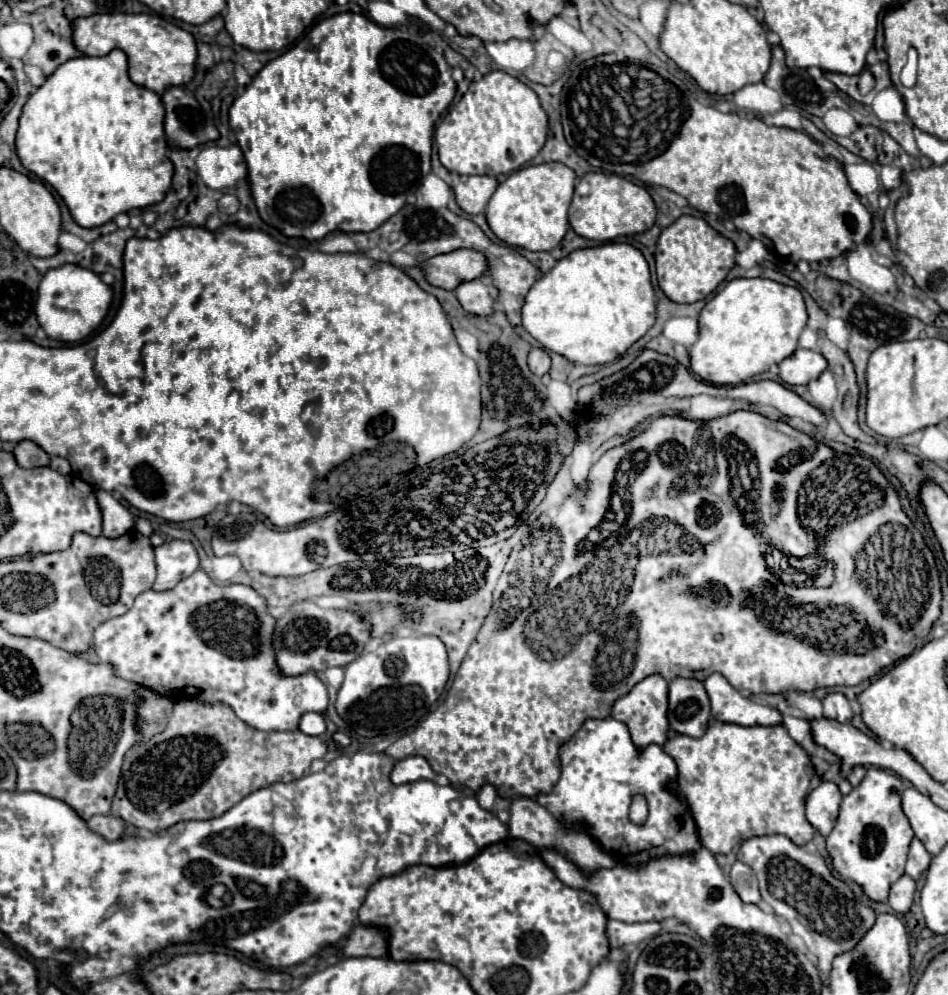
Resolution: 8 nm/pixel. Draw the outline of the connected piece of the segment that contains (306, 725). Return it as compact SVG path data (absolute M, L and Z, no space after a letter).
M303 713L299 721L299 729L305 735L323 735L325 733L325 719L321 713Z

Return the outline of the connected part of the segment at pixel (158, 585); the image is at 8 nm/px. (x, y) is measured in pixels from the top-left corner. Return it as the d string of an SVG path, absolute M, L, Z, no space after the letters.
M173 539L155 547L155 565L157 579L153 589L167 591L199 569L199 555L191 541Z

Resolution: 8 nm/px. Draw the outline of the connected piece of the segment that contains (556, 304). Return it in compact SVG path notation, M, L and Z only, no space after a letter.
M603 243L599 247L577 249L561 259L527 293L523 305L523 327L549 351L581 365L603 365L623 355L655 323L655 291L649 265L639 249L627 243Z

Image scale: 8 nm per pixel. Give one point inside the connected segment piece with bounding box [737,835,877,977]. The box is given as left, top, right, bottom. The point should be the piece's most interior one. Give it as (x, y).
(841, 917)

